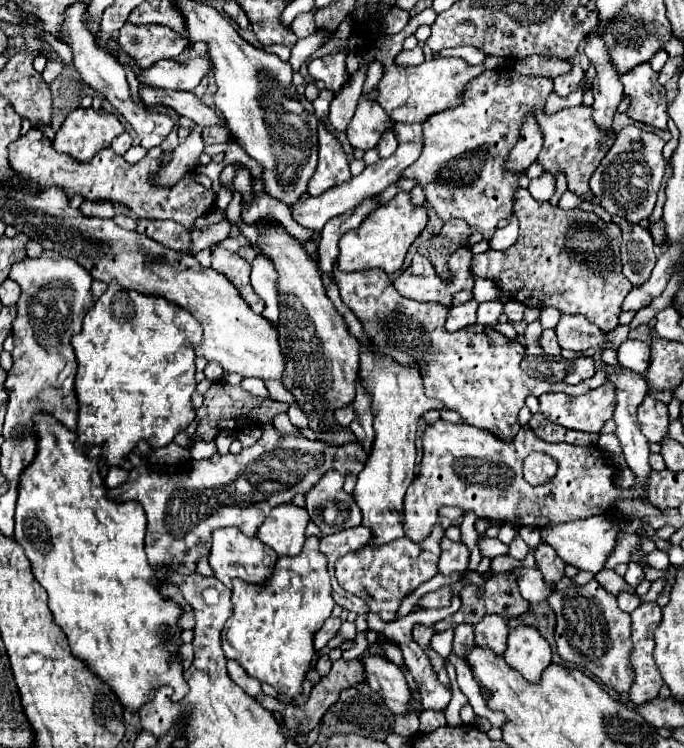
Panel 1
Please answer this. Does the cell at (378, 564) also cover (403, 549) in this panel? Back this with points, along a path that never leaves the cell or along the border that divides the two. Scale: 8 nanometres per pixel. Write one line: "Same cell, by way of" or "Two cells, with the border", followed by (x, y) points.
Same cell, by way of (388, 552)

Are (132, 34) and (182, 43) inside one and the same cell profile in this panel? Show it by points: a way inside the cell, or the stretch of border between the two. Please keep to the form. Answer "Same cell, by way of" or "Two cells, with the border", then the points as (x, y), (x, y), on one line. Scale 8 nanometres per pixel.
Same cell, by way of (171, 50)

